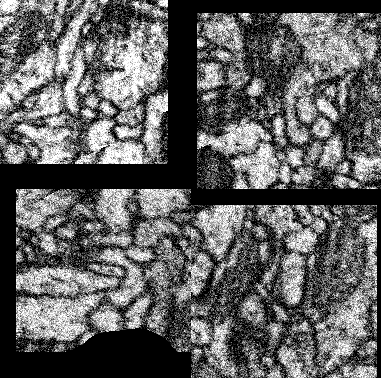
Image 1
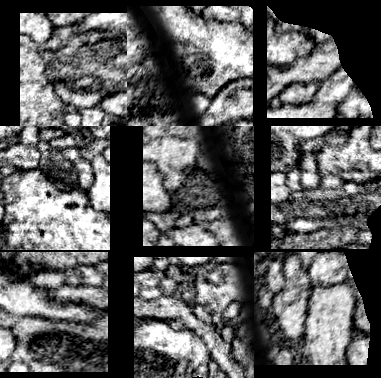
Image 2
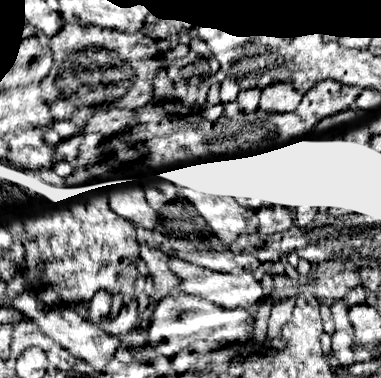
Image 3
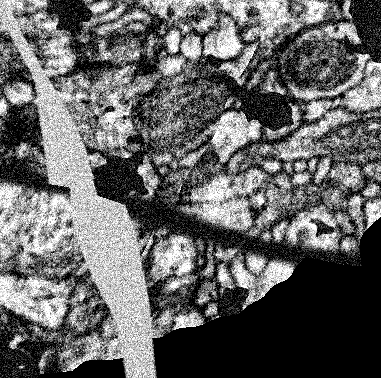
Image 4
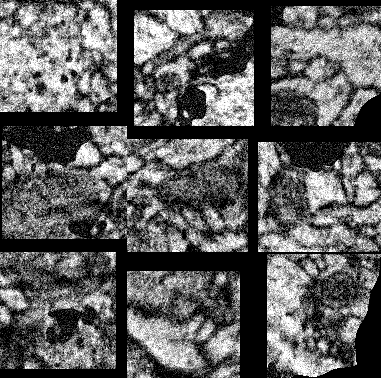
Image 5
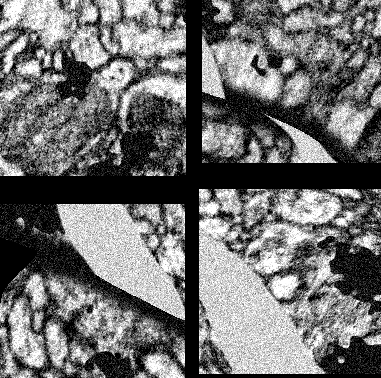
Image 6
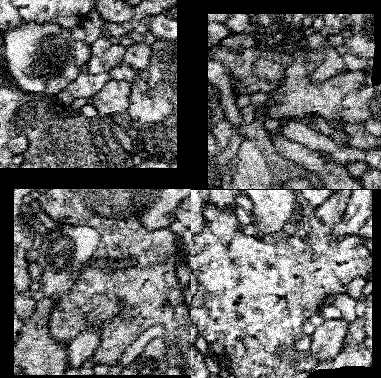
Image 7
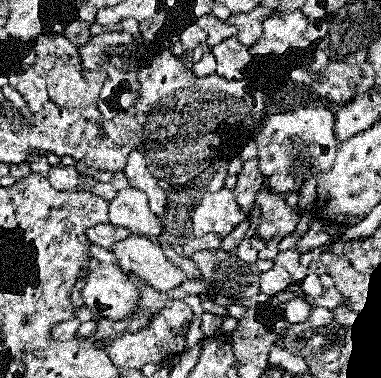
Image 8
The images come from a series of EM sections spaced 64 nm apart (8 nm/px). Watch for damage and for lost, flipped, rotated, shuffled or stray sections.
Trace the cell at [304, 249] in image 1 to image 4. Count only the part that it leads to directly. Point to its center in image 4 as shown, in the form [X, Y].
[192, 46]

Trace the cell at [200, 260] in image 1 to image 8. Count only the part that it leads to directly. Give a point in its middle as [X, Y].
[277, 222]

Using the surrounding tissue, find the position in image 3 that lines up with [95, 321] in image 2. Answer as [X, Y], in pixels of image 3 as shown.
[96, 356]

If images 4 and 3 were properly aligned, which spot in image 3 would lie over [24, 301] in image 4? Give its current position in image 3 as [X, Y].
[81, 348]

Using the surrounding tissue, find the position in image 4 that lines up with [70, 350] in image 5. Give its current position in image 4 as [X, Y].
[93, 133]

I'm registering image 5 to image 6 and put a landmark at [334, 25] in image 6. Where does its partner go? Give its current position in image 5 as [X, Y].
[361, 223]

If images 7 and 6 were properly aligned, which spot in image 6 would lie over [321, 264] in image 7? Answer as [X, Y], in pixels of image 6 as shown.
[132, 351]

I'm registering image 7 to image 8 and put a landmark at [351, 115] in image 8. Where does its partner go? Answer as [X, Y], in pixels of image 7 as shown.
[5, 22]

